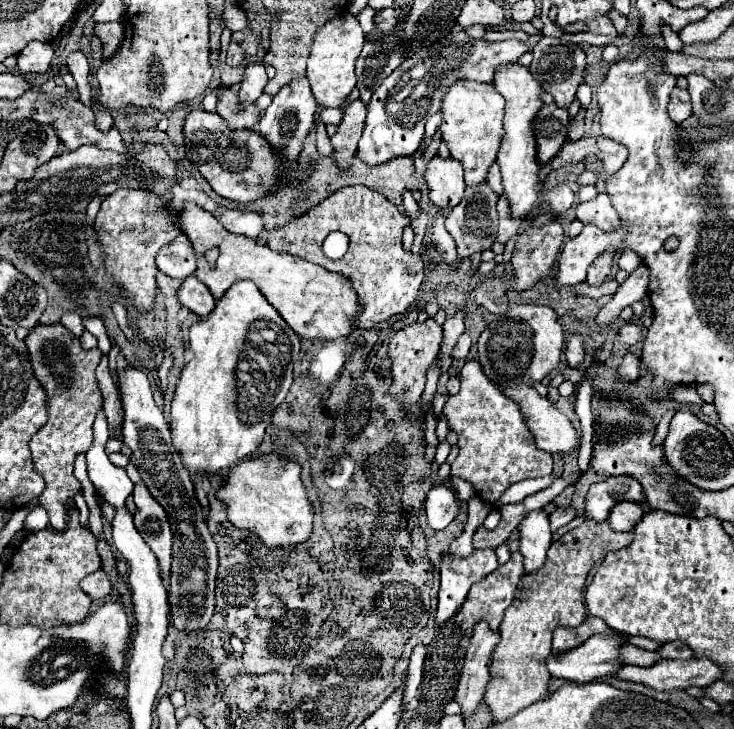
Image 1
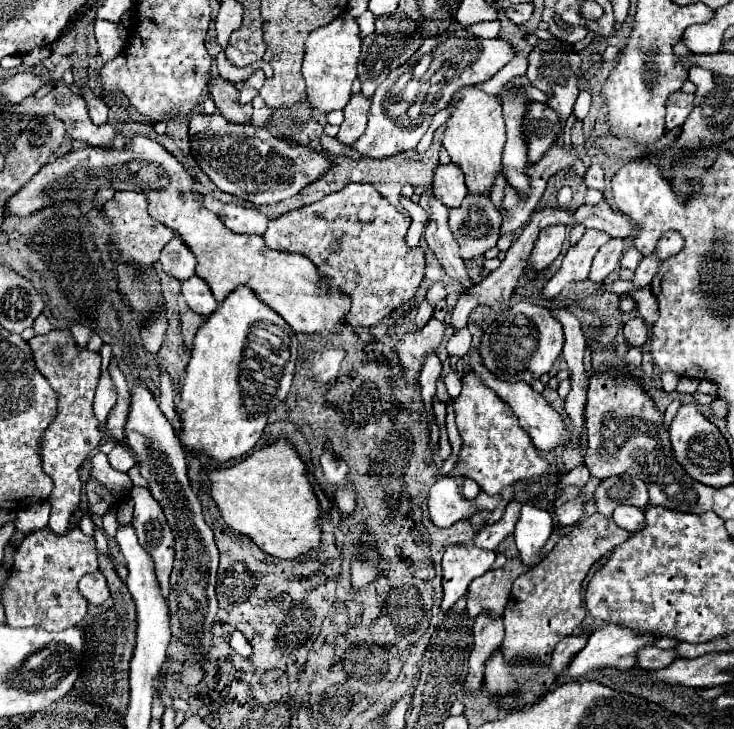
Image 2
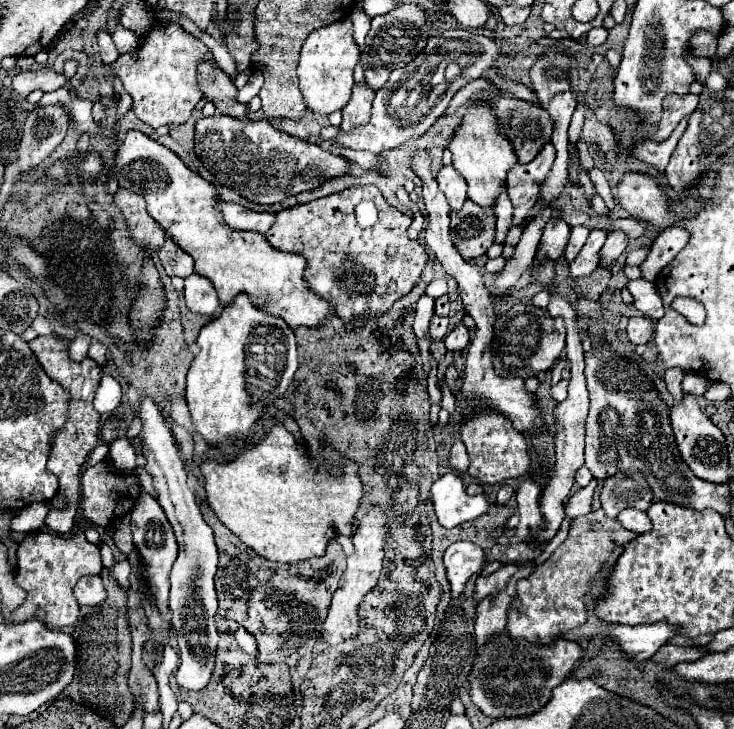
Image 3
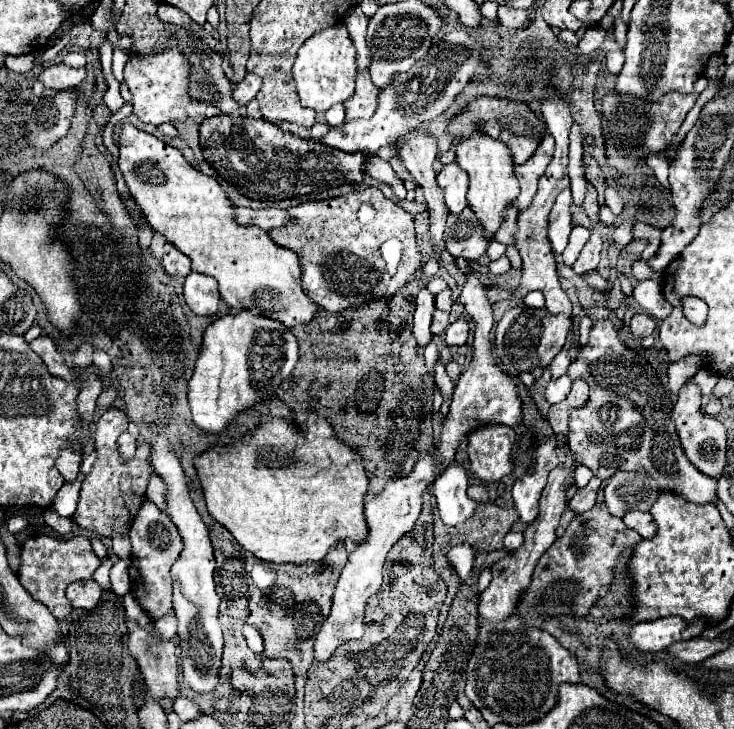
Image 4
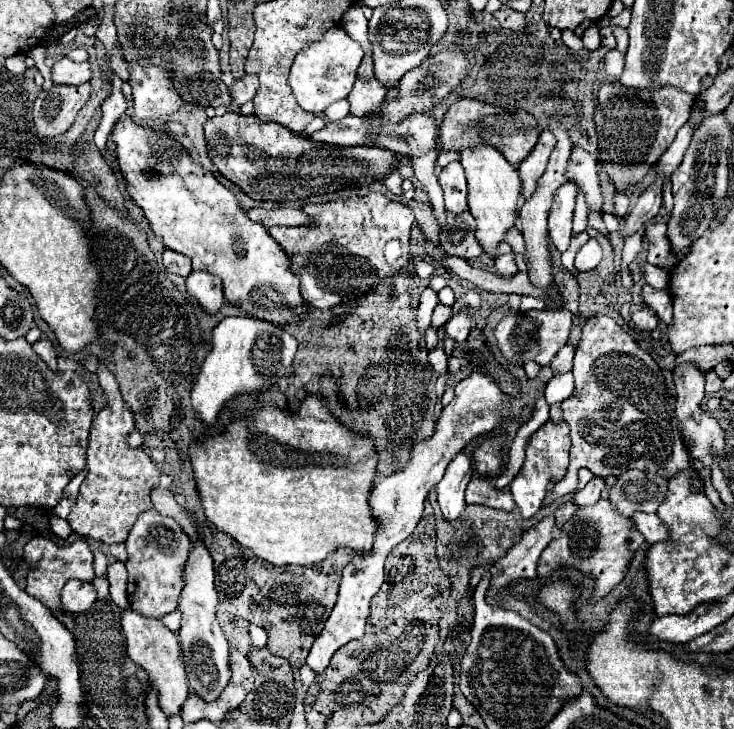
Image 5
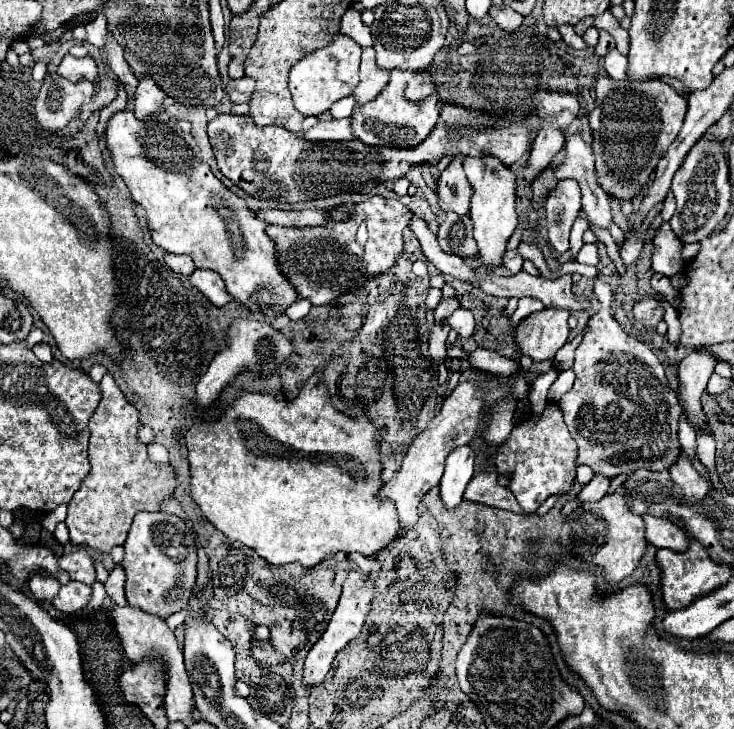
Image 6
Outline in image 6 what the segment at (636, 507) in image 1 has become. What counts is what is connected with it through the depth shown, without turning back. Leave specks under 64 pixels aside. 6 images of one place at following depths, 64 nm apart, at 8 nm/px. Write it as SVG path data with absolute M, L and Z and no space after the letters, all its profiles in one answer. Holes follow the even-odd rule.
M642 516L646 540L654 544L656 548L670 548L674 552L680 552L682 548L688 548L688 540L676 524L672 524L668 518L656 518L656 516Z

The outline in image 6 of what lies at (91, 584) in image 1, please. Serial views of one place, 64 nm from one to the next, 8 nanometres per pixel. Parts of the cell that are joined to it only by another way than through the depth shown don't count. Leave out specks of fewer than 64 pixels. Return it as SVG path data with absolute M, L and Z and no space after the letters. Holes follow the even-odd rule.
M68 582L60 588L60 592L56 594L56 598L52 600L52 604L64 612L64 614L76 614L80 610L84 610L84 606L88 604L92 596L92 588L88 584L80 584L80 582Z

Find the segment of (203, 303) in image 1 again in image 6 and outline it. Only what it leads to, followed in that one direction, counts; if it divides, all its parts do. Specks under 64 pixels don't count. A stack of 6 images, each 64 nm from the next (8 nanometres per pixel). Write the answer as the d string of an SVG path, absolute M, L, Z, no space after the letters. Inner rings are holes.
M194 270L190 276L190 284L204 294L204 298L210 300L210 304L214 306L224 306L228 304L232 298L226 292L224 280L220 278L220 274L212 272L212 270Z

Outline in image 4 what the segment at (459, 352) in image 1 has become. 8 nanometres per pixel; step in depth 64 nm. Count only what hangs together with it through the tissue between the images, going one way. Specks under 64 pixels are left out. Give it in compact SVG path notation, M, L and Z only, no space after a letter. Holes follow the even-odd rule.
M464 318L452 322L446 330L446 344L448 346L464 346L468 342L468 322Z

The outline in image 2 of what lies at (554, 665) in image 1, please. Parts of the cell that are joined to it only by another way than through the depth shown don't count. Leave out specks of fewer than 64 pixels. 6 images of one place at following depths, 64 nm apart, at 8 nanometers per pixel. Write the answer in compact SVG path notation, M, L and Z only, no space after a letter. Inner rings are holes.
M604 624L602 628L594 630L592 636L588 638L588 644L578 652L574 654L574 658L568 662L566 666L566 674L570 678L584 678L588 672L592 670L630 670L632 666L636 666L636 654L642 646L648 646L652 644L656 636L654 634L636 634L628 628L620 628L620 626L614 626L614 624Z

